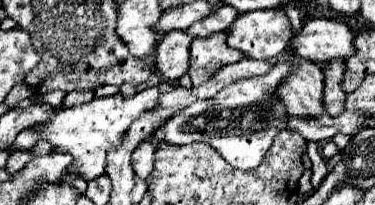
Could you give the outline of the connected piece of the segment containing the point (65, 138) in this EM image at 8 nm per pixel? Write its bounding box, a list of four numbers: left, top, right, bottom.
[41,85,175,181]

